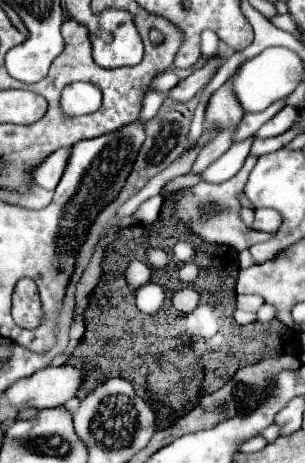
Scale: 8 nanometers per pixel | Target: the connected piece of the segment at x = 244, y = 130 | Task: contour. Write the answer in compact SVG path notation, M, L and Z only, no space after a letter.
M279 100L279 102L273 102L267 110L259 112L259 114L247 114L247 116L241 120L241 124L239 124L237 132L235 132L235 140L239 142L239 140L245 140L245 138L253 136L269 118L273 118L273 116L285 106L285 102L287 102L287 100Z

